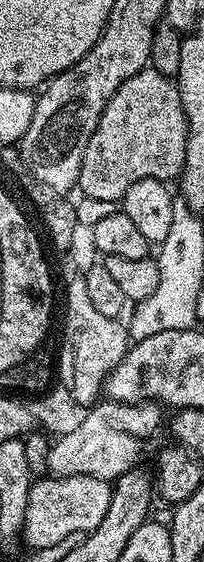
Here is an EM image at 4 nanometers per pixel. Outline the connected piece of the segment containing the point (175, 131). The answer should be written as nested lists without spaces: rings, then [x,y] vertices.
[[[151,65],[145,70],[135,73],[135,77],[127,77],[127,81],[123,81],[123,85],[119,85],[119,89],[115,89],[115,93],[111,97],[111,101],[107,101],[107,105],[103,109],[103,113],[99,117],[99,123],[95,125],[95,131],[91,133],[91,141],[87,141],[87,149],[83,149],[83,161],[79,169],[79,177],[77,178],[77,187],[89,199],[94,199],[97,203],[109,203],[105,205],[113,205],[116,201],[124,200],[127,189],[131,189],[131,185],[135,185],[135,181],[143,181],[144,179],[160,179],[162,181],[176,180],[184,168],[184,157],[187,153],[187,137],[188,137],[188,117],[184,115],[183,104],[180,100],[179,89],[176,82],[172,78],[159,73]]]

